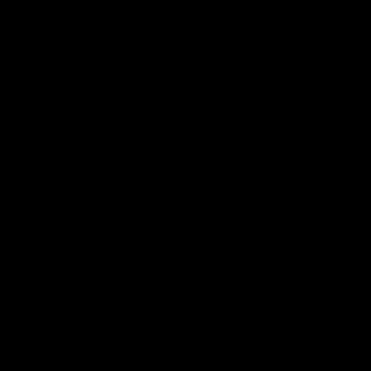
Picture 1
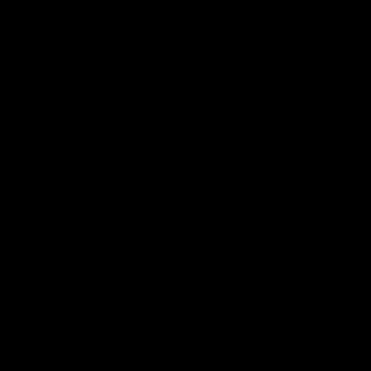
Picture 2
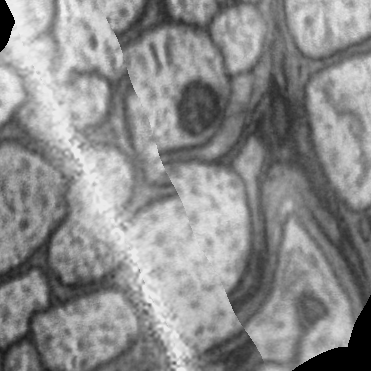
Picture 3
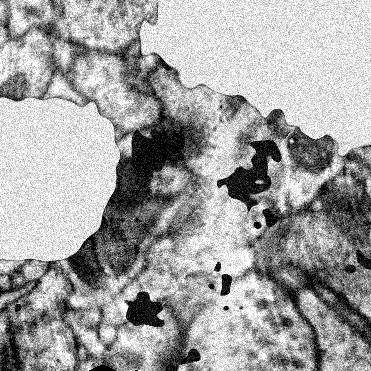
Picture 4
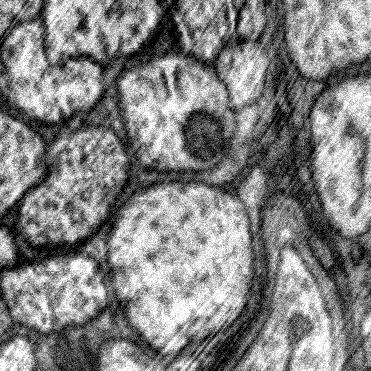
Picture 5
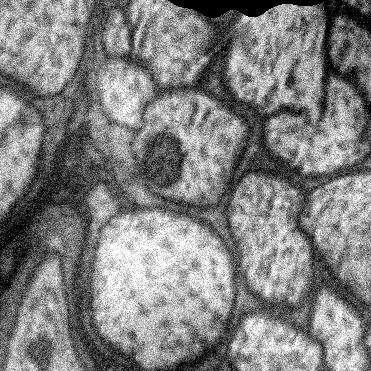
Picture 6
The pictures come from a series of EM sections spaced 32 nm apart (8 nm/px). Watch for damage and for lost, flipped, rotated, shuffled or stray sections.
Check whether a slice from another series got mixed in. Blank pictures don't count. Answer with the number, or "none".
4

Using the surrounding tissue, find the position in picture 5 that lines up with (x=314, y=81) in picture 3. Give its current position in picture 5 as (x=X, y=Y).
(x=319, y=103)

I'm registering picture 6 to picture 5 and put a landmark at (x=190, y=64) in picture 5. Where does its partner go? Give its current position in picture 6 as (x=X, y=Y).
(x=182, y=95)

